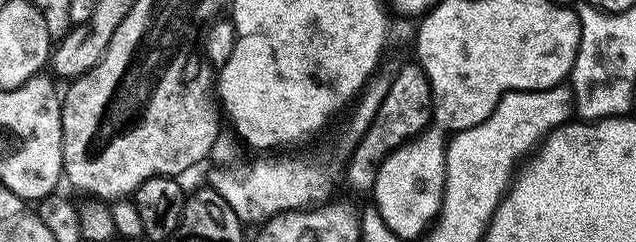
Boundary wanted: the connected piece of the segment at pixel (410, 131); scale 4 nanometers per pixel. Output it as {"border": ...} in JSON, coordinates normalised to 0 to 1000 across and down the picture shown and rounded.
{"border":[[[645,256],[616,318],[610,360],[607,347],[596,413],[591,492],[542,678],[547,748],[564,789],[582,793],[590,769],[593,698],[599,698],[605,649],[612,649],[612,632],[618,632],[640,579],[673,537],[678,508],[678,355],[657,256]]]}

